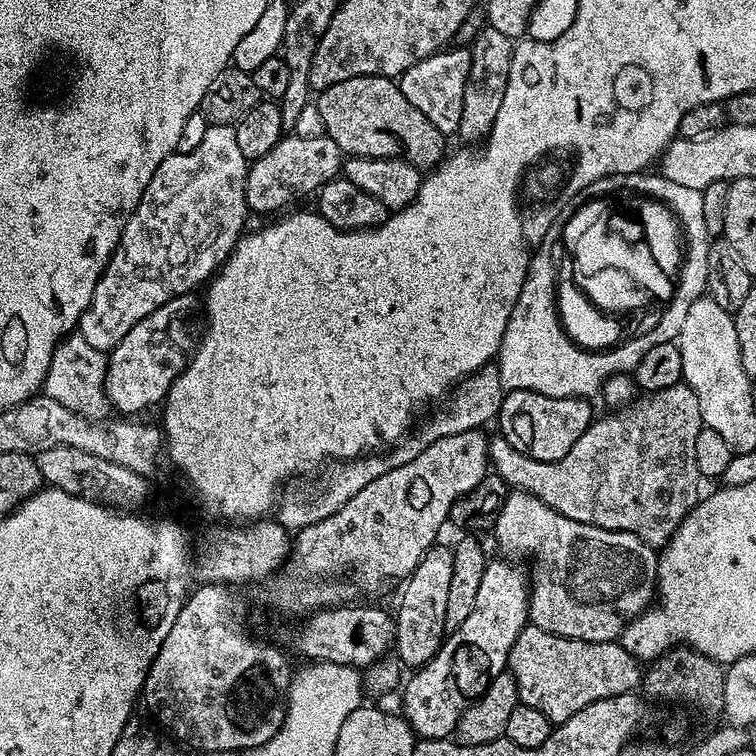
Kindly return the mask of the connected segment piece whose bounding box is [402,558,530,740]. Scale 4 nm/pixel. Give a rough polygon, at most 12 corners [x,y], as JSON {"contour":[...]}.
{"contour":[[489,559],[474,610],[403,685],[422,740],[447,740],[508,666],[530,576]]}

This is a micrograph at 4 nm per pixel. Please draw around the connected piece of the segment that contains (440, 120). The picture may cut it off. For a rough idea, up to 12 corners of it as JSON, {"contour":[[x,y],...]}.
{"contour":[[448,46],[398,78],[410,106],[456,134],[471,51]]}

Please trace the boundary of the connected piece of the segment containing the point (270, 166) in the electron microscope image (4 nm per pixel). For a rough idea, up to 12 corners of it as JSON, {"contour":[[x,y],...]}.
{"contour":[[327,134],[285,135],[249,165],[253,212],[317,193],[342,170]]}

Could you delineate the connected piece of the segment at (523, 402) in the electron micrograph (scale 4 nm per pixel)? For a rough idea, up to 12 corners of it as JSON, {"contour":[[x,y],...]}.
{"contour":[[514,389],[499,435],[535,460],[562,458],[592,425],[587,399]]}

